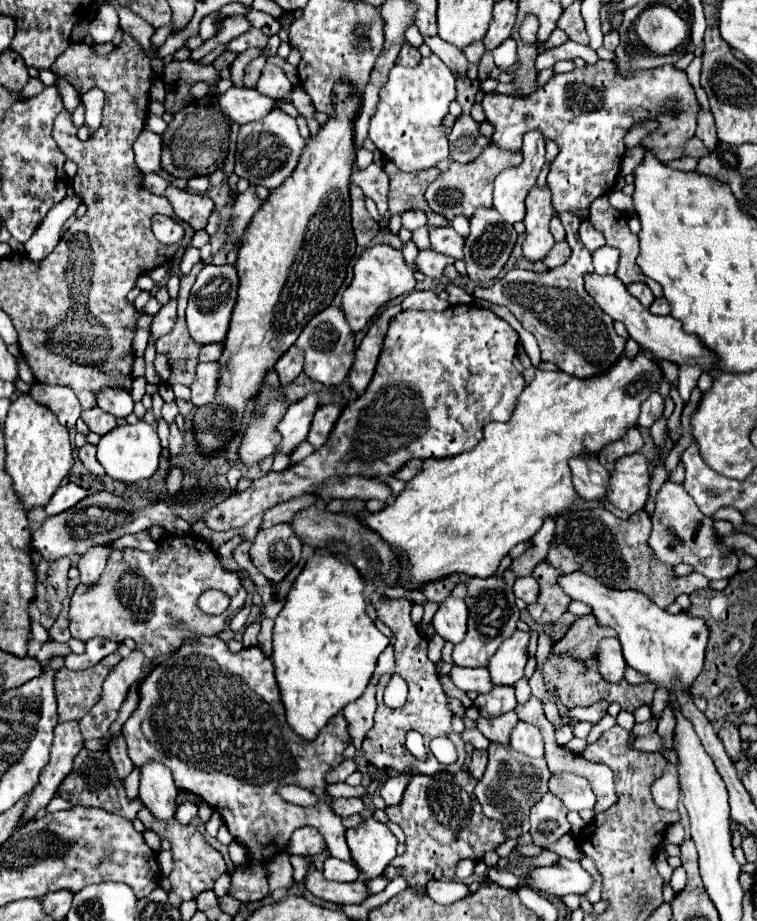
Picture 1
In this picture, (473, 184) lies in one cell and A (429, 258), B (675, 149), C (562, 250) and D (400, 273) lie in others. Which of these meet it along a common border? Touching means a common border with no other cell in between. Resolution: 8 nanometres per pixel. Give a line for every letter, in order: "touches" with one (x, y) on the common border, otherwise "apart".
A: apart
B: touches (504, 149)
C: apart
D: apart

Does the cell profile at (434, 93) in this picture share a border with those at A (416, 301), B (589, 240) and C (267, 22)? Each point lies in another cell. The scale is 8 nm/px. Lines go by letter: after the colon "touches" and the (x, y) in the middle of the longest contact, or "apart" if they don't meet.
A: apart
B: apart
C: apart

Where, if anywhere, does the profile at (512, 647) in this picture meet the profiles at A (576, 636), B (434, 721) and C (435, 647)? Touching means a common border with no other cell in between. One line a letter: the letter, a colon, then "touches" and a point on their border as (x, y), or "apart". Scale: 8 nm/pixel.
A: apart
B: apart
C: apart

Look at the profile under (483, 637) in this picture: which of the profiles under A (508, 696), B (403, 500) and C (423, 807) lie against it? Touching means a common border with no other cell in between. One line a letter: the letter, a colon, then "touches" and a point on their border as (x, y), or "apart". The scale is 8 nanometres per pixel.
A: apart
B: touches (482, 577)
C: apart

